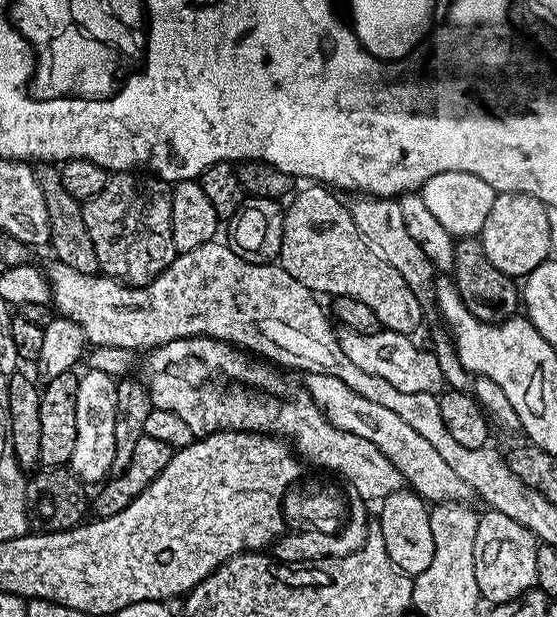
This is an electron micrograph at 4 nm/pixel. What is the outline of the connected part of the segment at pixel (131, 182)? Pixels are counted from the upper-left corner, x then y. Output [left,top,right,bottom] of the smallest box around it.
[82,172,176,285]

